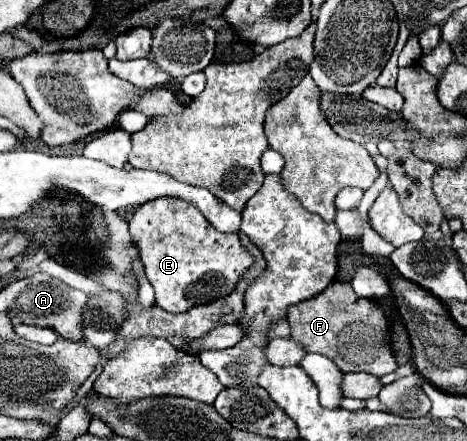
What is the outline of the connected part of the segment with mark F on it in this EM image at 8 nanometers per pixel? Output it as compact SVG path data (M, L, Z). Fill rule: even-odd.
M348 281L330 283L322 293L296 303L288 309L288 323L292 337L308 351L326 355L342 373L364 371L376 377L392 373L398 365L392 355L388 321L384 311L370 299L354 295Z

